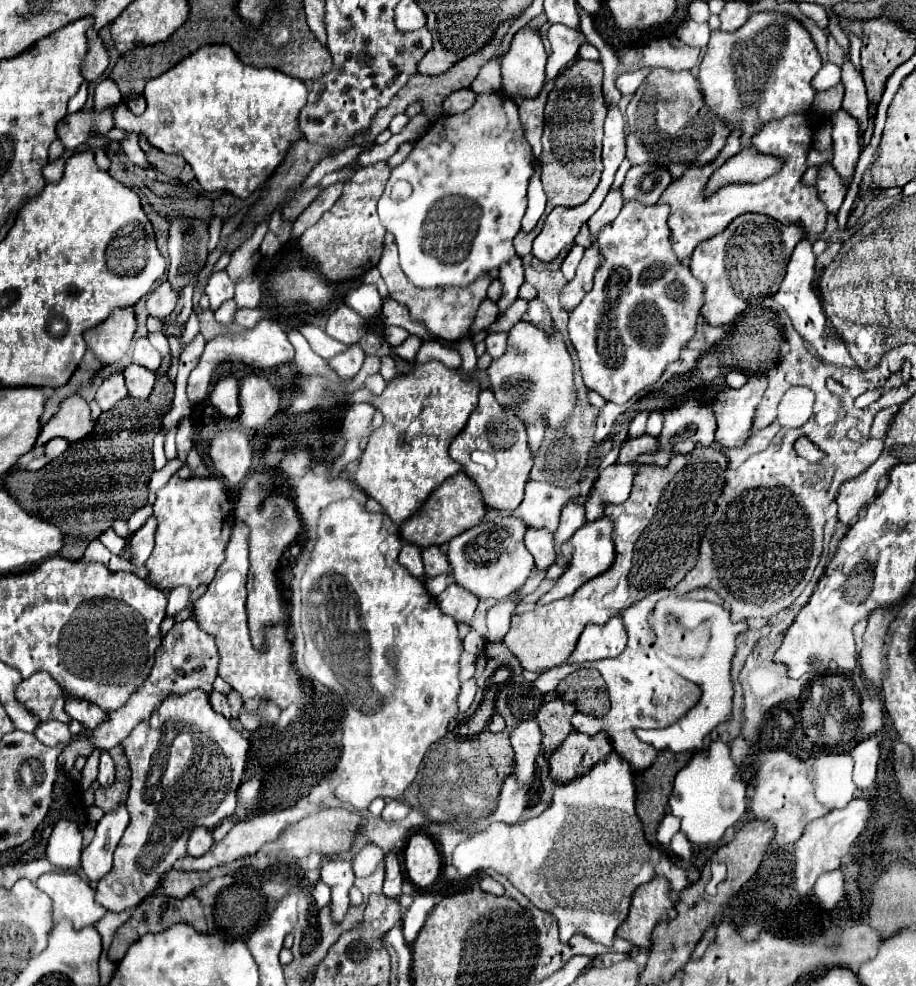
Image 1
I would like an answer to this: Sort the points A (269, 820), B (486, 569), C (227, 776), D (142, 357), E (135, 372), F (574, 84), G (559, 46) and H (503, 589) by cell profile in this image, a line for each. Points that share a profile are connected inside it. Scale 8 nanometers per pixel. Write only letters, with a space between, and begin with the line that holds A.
A
B H
C
D
E
F
G

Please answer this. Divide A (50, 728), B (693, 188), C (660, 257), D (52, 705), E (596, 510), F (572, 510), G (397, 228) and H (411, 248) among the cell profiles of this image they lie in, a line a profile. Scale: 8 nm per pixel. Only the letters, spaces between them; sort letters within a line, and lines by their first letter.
A
B
C
D
E
F
G H

